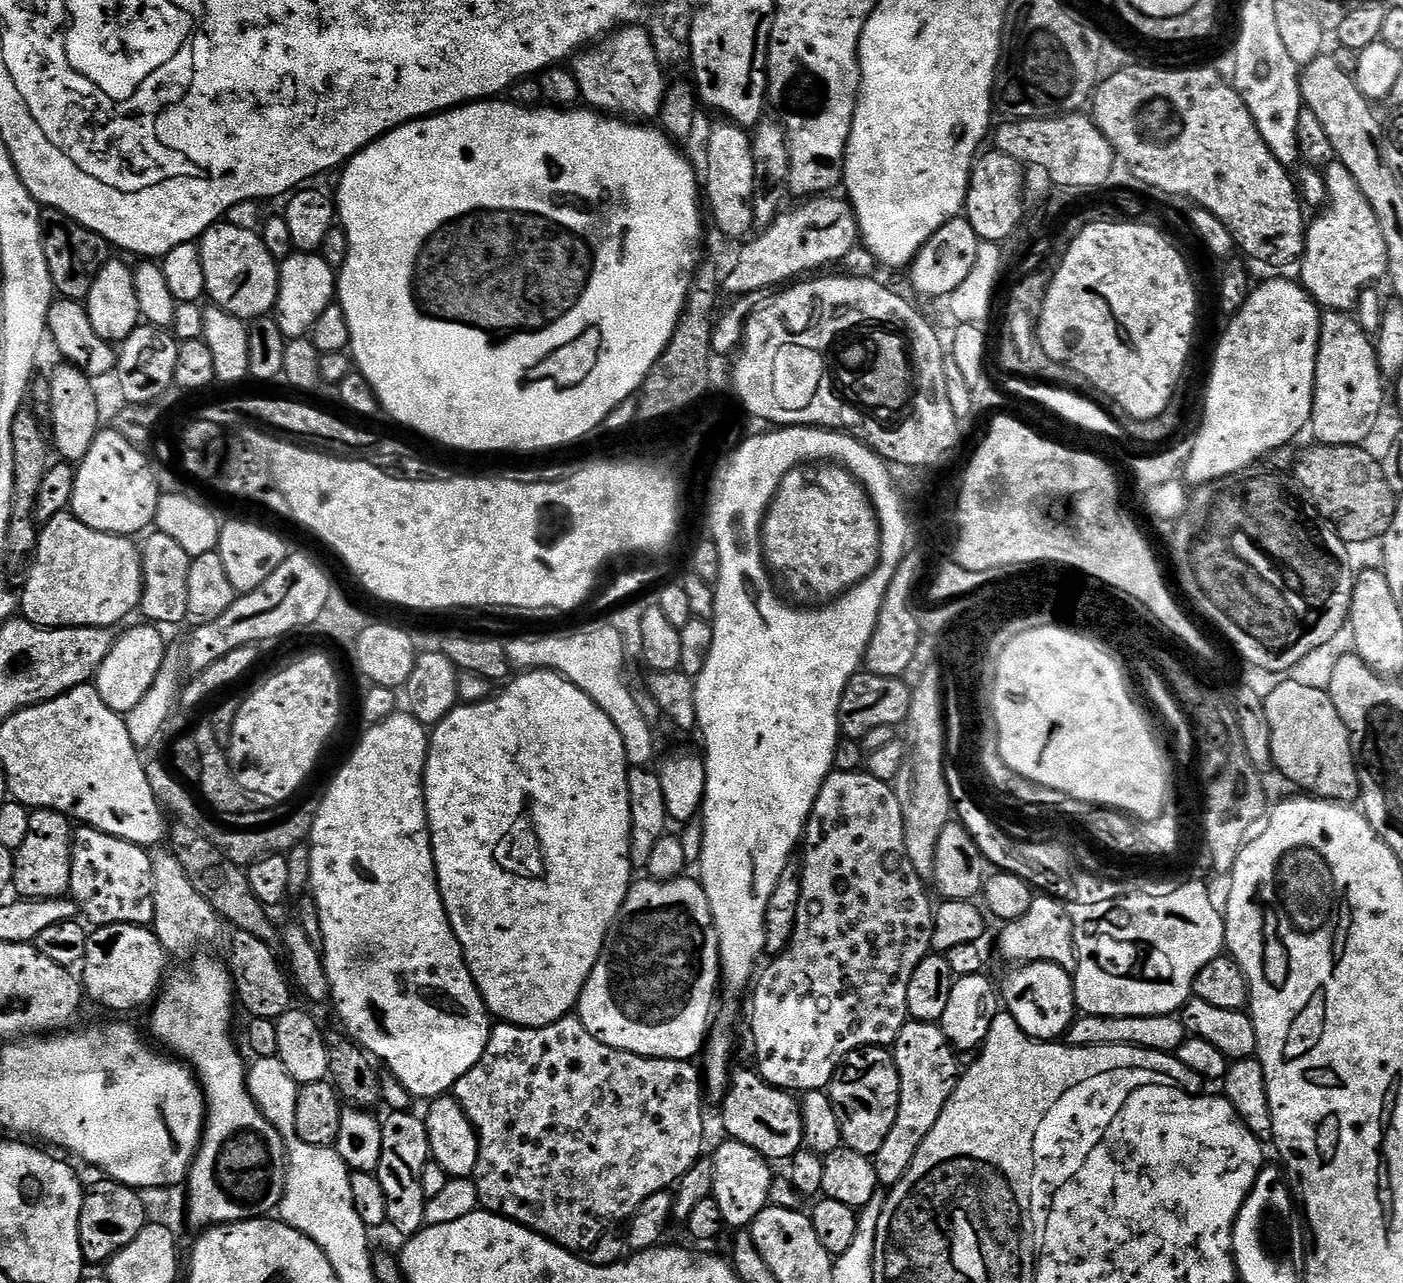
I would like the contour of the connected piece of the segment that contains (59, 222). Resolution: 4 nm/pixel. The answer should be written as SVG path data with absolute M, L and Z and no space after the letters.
M44 208L41 211L40 225L46 266L50 270L53 289L63 299L87 301L90 286L94 286L94 278L98 278L102 266L110 259L108 240L102 238L102 234L74 222L74 218L53 208Z

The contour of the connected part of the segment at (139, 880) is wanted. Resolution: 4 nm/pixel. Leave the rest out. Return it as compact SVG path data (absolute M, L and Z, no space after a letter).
M87 826L73 831L70 896L76 902L79 915L89 925L151 925L154 918L153 894L150 855L139 844L131 844Z

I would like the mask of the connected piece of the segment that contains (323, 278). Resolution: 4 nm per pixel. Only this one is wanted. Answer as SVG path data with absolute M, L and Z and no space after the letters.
M297 252L279 261L280 281L276 295L274 319L285 341L302 340L311 333L314 322L338 296L338 272L316 252Z

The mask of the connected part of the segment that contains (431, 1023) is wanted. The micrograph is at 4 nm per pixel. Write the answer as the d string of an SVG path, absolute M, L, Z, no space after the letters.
M400 710L397 711L395 716L386 718L386 722L381 724L371 725L367 729L368 733L360 740L360 745L352 752L352 757L341 766L336 772L336 777L332 780L332 785L324 792L324 801L321 799L319 801L316 817L314 818L314 826L312 827L312 834L310 837L310 874L312 875L310 881L310 892L316 899L318 914L336 914L336 920L338 920L338 926L352 936L352 942L348 946L348 940L344 940L342 936L322 936L322 942L324 943L324 949L322 955L324 957L324 969L326 970L326 978L328 979L328 991L330 993L330 1004L336 1007L336 1012L340 1015L340 1020L344 1025L342 1025L343 1031L347 1035L351 1036L369 1056L375 1058L381 1065L382 1063L388 1067L387 1071L391 1075L396 1077L396 1081L403 1086L408 1093L411 1094L417 1101L424 1100L423 1102L431 1102L438 1096L443 1096L445 1094L451 1093L455 1089L456 1083L464 1077L468 1071L475 1066L475 1064L480 1061L482 1054L486 1050L488 1045L488 1039L492 1033L494 1027L493 1017L490 1015L488 1007L484 1004L483 998L480 996L480 991L478 986L474 982L474 978L470 974L468 969L468 963L464 960L464 951L462 946L458 942L458 938L454 934L452 929L452 923L448 921L448 915L446 914L446 906L444 905L444 899L440 893L440 884L436 881L436 863L434 862L434 854L432 853L432 835L428 833L428 811L424 805L424 767L428 761L428 745L430 743L429 733L426 731L425 725L419 724L416 719L413 718L411 714L407 711Z

